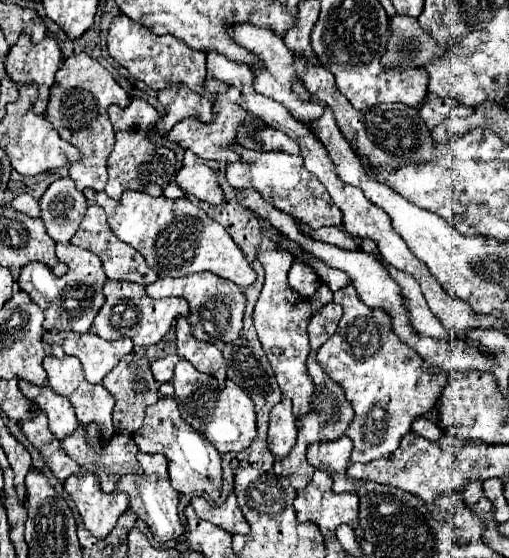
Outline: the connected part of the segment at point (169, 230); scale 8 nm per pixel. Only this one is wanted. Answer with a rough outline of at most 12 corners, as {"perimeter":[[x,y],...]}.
{"perimeter":[[84,196],[162,278],[256,280],[230,234],[188,198]]}

